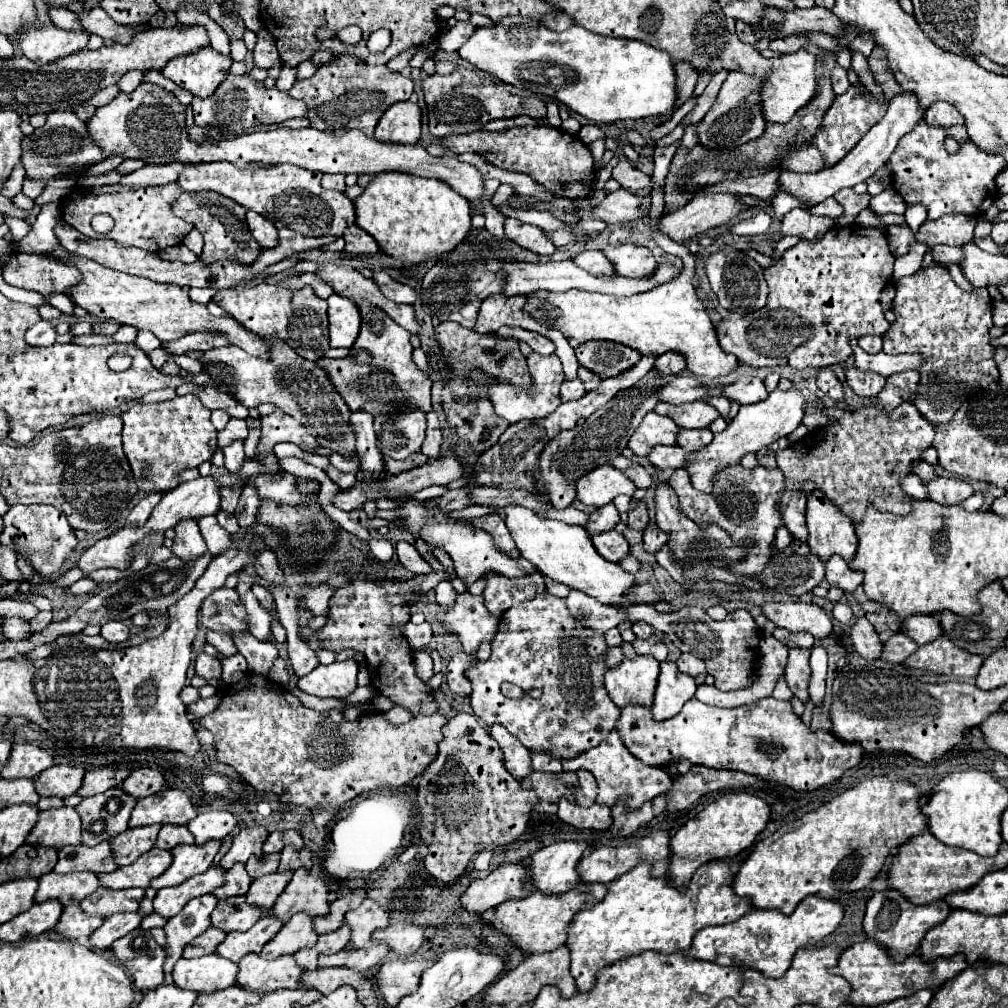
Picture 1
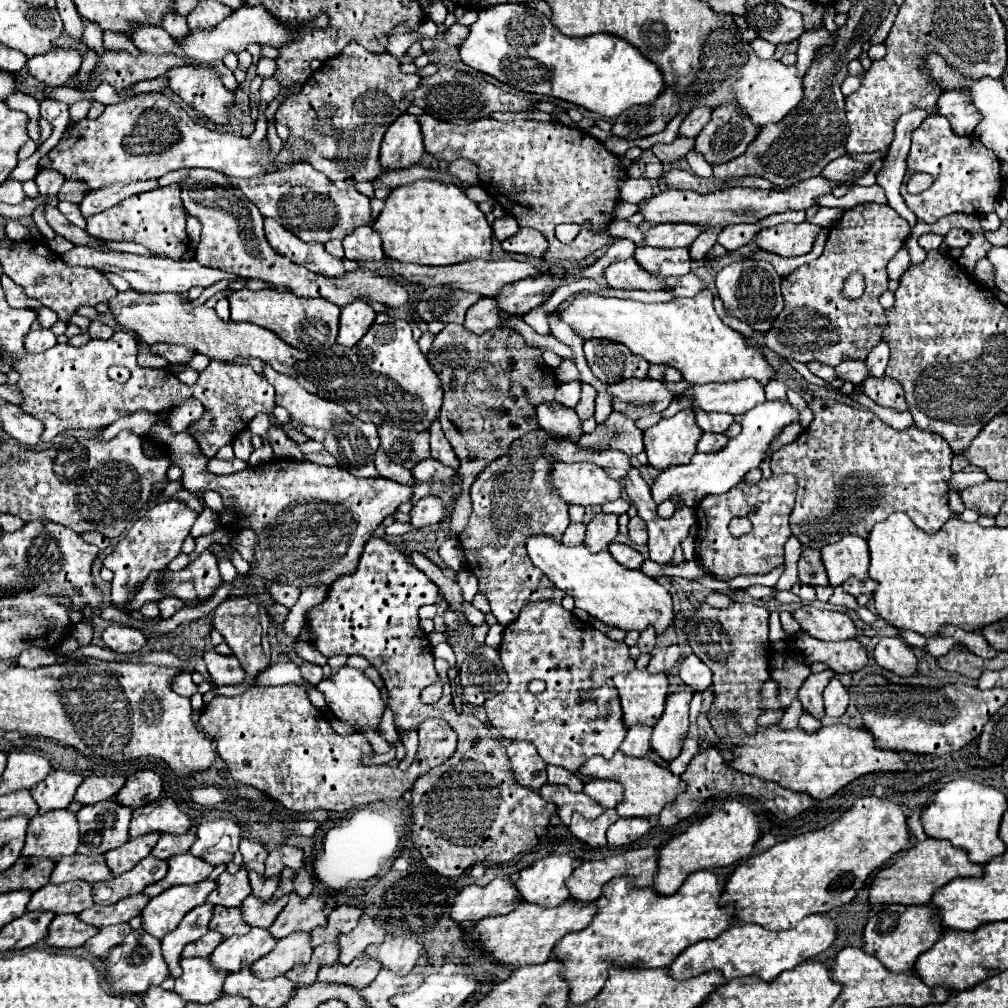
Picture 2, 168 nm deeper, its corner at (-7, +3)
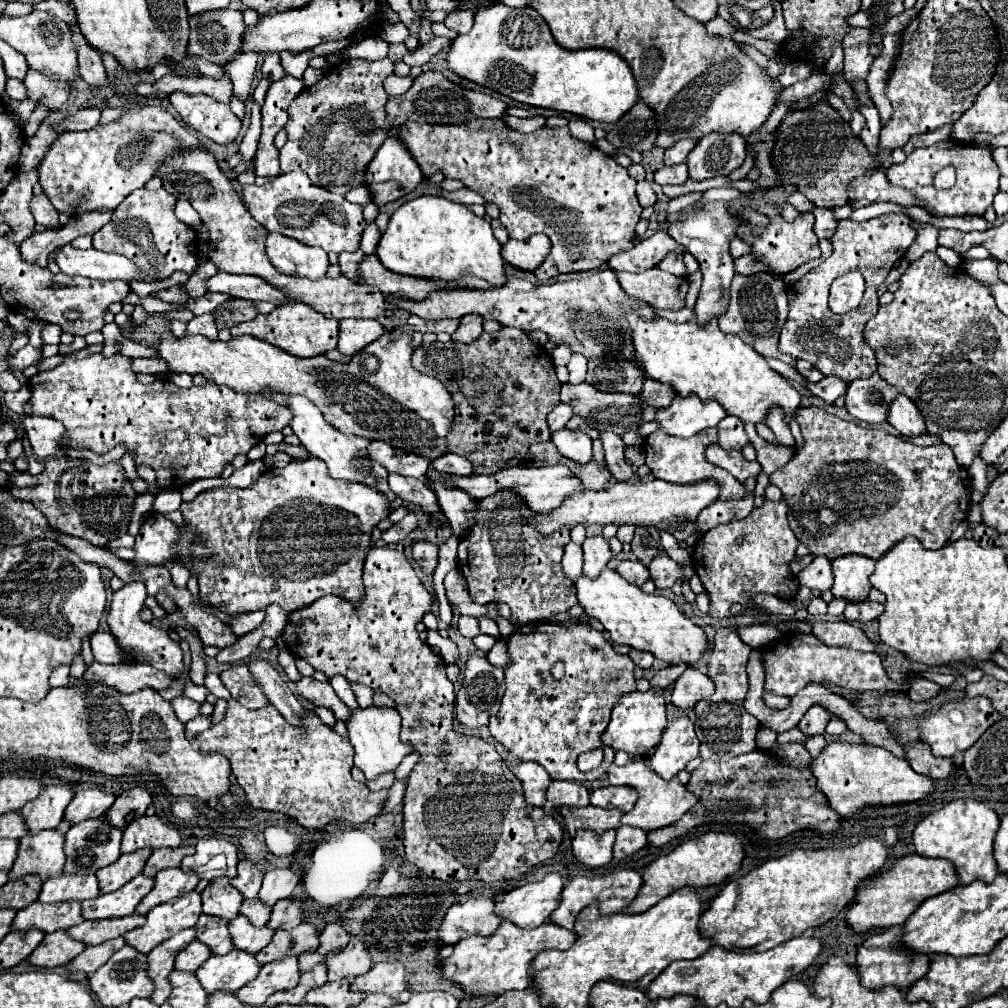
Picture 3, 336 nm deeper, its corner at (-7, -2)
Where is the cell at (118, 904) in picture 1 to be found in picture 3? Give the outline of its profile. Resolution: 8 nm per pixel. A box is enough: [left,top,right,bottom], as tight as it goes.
[68,913,146,945]

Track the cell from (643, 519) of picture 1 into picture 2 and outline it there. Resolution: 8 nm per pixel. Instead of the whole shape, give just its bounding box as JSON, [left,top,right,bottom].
[628,516,648,544]

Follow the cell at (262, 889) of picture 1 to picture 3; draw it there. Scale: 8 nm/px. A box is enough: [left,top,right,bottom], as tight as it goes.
[228,915,274,953]

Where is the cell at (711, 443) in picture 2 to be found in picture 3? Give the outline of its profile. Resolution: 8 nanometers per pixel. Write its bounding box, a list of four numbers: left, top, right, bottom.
[706,443,762,481]

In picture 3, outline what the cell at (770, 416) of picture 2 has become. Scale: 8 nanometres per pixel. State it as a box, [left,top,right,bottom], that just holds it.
[530,479,720,541]

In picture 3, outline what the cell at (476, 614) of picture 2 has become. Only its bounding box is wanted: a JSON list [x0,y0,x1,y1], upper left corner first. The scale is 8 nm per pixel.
[478,617,500,637]

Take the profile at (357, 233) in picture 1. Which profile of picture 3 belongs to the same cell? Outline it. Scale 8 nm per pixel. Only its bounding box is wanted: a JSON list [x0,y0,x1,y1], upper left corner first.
[340,249,368,279]

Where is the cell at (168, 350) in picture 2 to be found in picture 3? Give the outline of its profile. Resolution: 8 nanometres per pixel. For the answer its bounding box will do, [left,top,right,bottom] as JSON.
[132,357,168,373]

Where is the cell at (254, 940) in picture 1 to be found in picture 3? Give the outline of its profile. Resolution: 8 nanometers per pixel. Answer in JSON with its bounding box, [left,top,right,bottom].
[196,949,262,993]

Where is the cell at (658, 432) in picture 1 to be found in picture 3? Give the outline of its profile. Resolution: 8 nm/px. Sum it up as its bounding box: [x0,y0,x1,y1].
[642,427,744,499]

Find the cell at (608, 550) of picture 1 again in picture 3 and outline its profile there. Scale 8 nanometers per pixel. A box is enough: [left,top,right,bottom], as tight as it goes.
[616,561,650,587]

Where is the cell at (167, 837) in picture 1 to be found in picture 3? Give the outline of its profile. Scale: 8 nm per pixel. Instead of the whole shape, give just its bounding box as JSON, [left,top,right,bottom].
[144,847,194,875]

